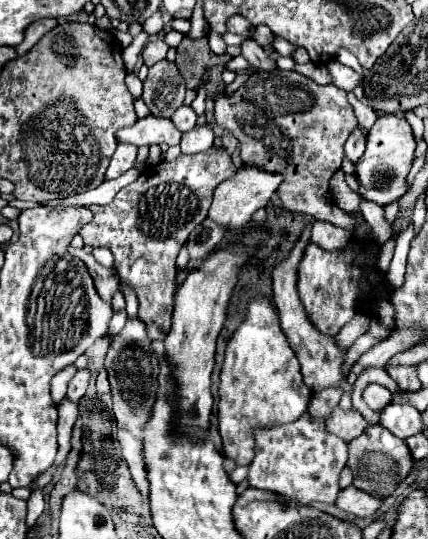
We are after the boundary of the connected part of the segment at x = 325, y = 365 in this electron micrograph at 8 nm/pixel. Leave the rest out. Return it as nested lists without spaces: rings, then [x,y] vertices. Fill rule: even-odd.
[[[311,222],[305,226],[301,238],[295,242],[293,250],[289,252],[289,256],[273,270],[273,302],[279,310],[279,316],[283,318],[283,330],[287,332],[287,340],[291,344],[291,348],[295,350],[299,364],[301,364],[301,374],[305,384],[311,390],[325,390],[325,388],[339,388],[341,394],[353,394],[353,384],[347,382],[347,376],[343,374],[343,362],[347,356],[347,350],[337,346],[335,336],[327,336],[323,332],[319,332],[315,328],[315,324],[311,322],[301,298],[299,298],[299,290],[297,290],[297,282],[299,282],[299,262],[303,260],[303,252],[307,248],[307,244],[311,242]]]

